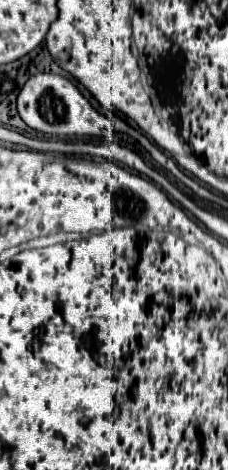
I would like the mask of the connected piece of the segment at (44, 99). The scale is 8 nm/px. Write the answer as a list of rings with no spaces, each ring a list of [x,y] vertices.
[[[38,73],[26,81],[18,95],[18,113],[30,129],[44,135],[110,137],[112,131],[116,131],[116,125],[106,115],[98,113],[66,77],[52,73]]]

